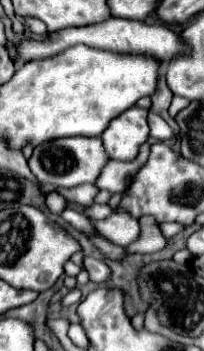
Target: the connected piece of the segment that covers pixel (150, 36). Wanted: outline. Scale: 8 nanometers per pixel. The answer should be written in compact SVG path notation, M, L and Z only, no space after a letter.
M110 18L108 22L100 22L100 24L92 24L92 26L84 26L84 28L68 28L68 30L52 32L42 42L24 40L20 46L16 46L16 50L20 54L20 62L28 62L34 58L48 58L48 56L60 54L66 48L76 46L76 44L86 44L86 46L94 46L100 50L122 52L122 54L150 54L150 56L158 58L160 62L170 60L172 56L188 50L186 44L180 40L178 32L172 32L160 24L144 24L144 22L136 22L136 20L124 20L124 18Z

